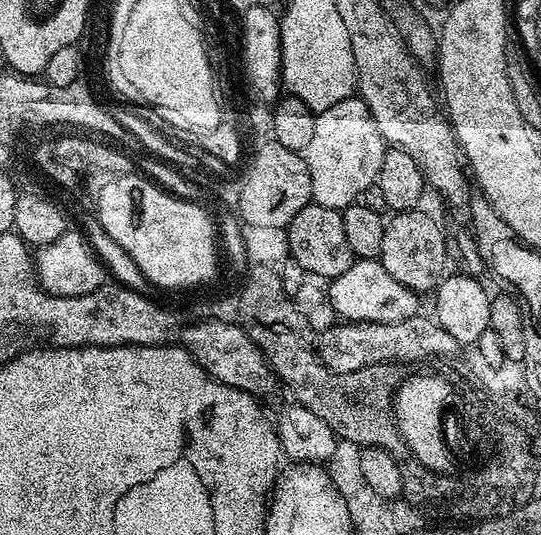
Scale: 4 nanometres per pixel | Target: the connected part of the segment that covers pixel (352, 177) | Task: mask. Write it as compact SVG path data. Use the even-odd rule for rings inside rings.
M353 96L334 104L334 108L326 108L316 114L314 136L310 144L302 151L306 160L306 168L310 168L310 188L312 201L322 208L334 208L344 211L353 205L366 192L366 188L376 185L376 177L382 168L386 143L378 132L378 124L374 124L374 116L370 108L358 96Z

